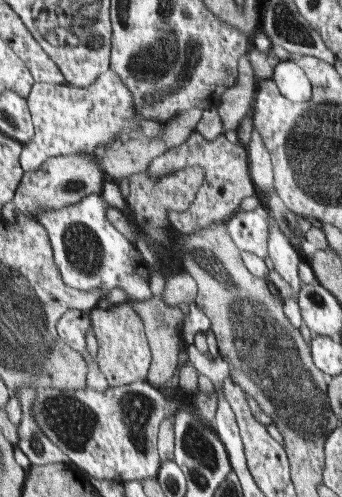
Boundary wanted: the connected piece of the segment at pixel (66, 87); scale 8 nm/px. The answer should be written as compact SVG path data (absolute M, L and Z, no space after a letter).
M111 70L103 72L93 84L85 88L77 88L68 83L35 83L27 95L26 102L34 125L34 137L24 144L24 150L20 156L21 165L25 171L39 170L48 158L61 155L83 155L99 164L103 151L137 134L142 124L142 118L139 117L138 110L135 110L133 92L130 91L129 85L123 84L122 77Z

